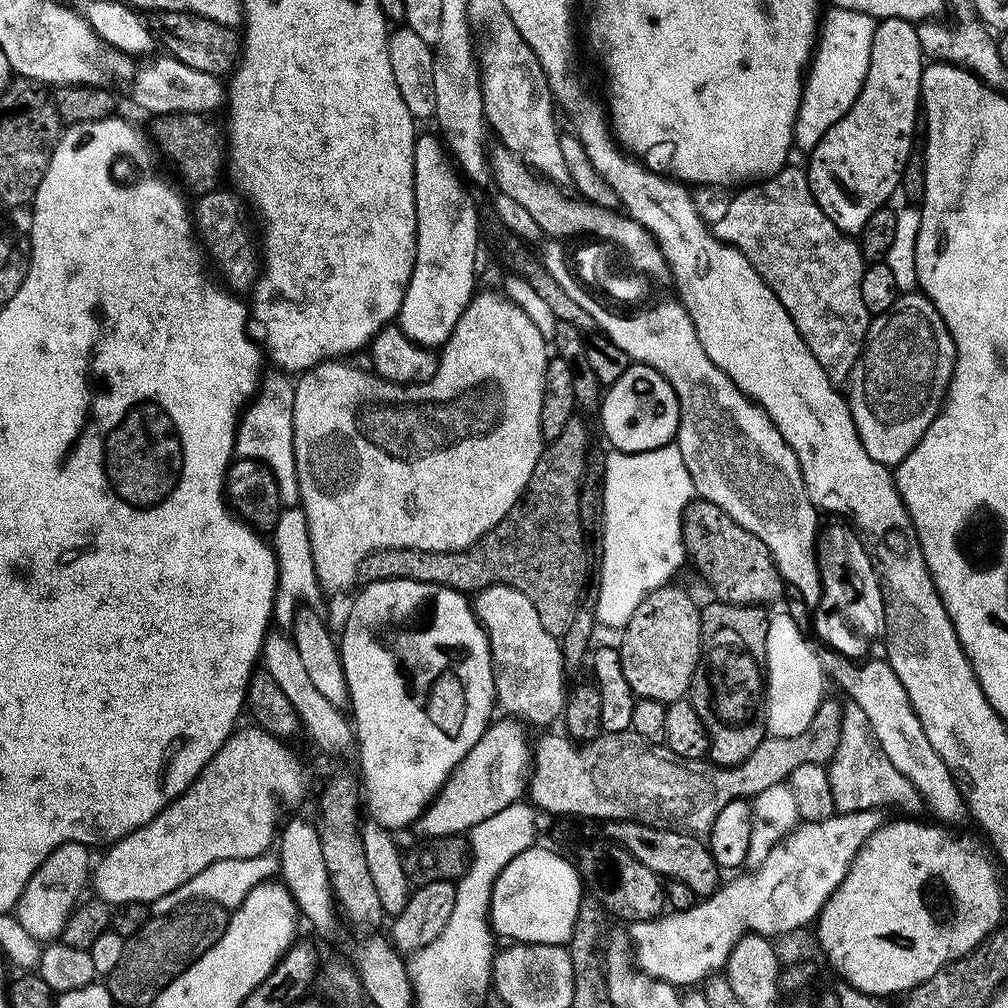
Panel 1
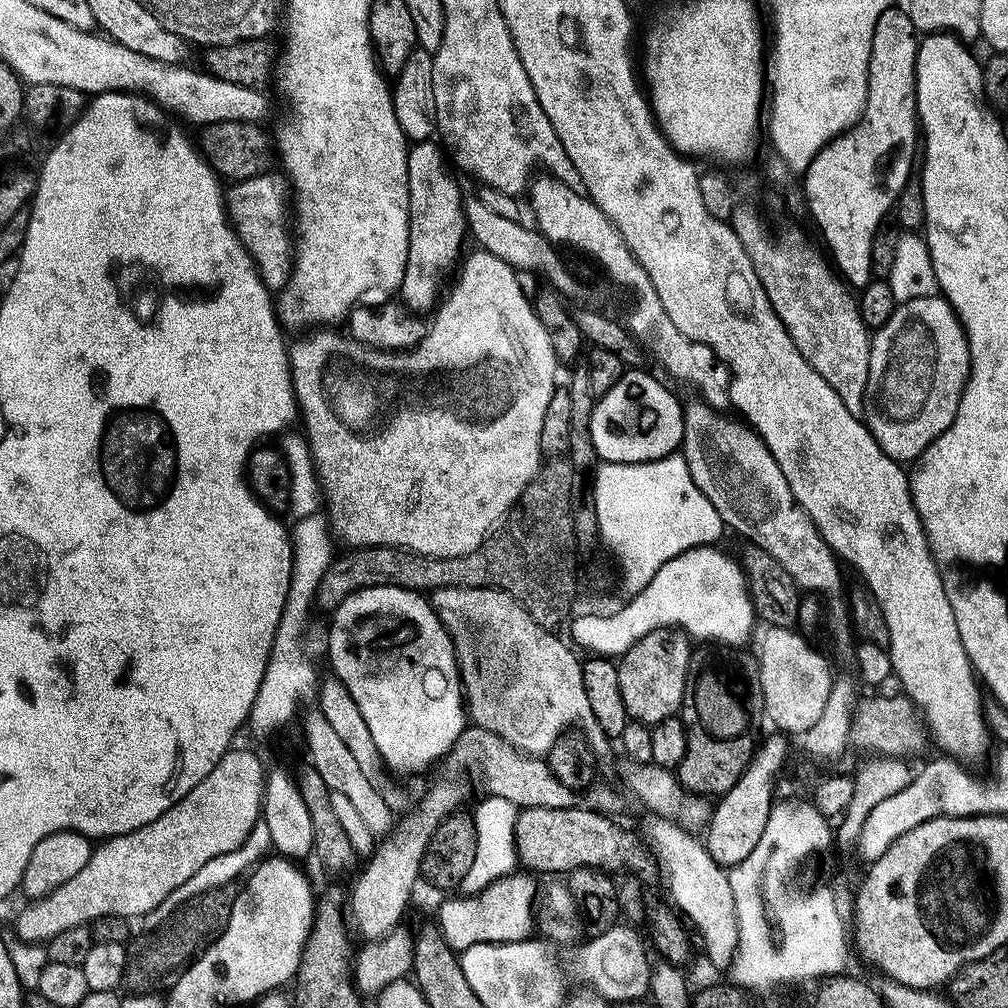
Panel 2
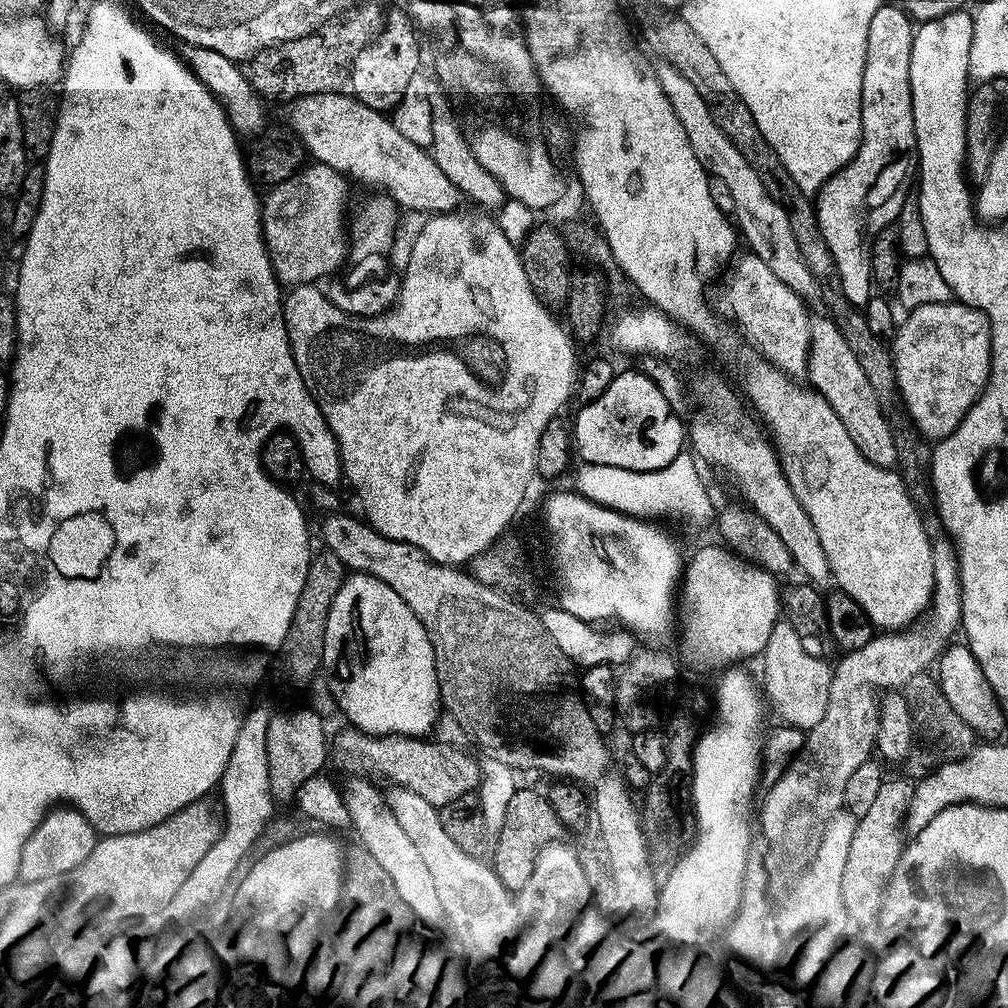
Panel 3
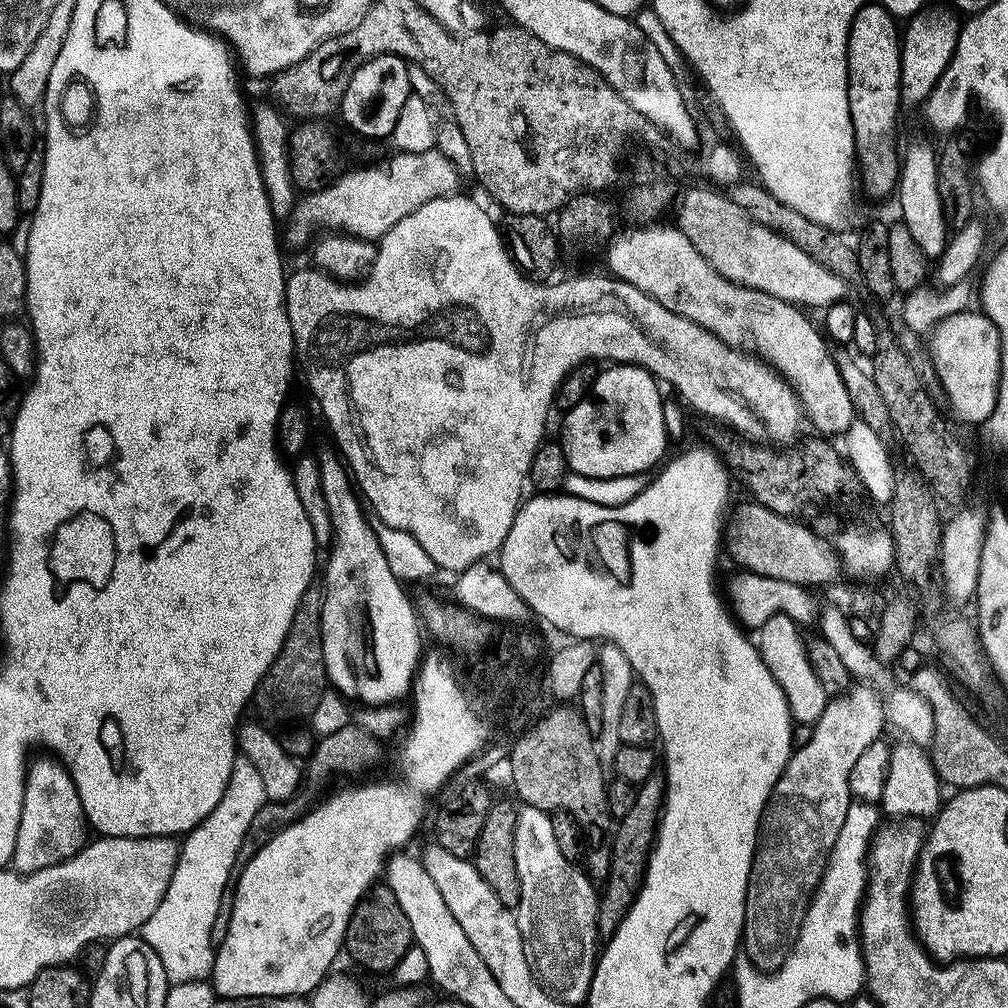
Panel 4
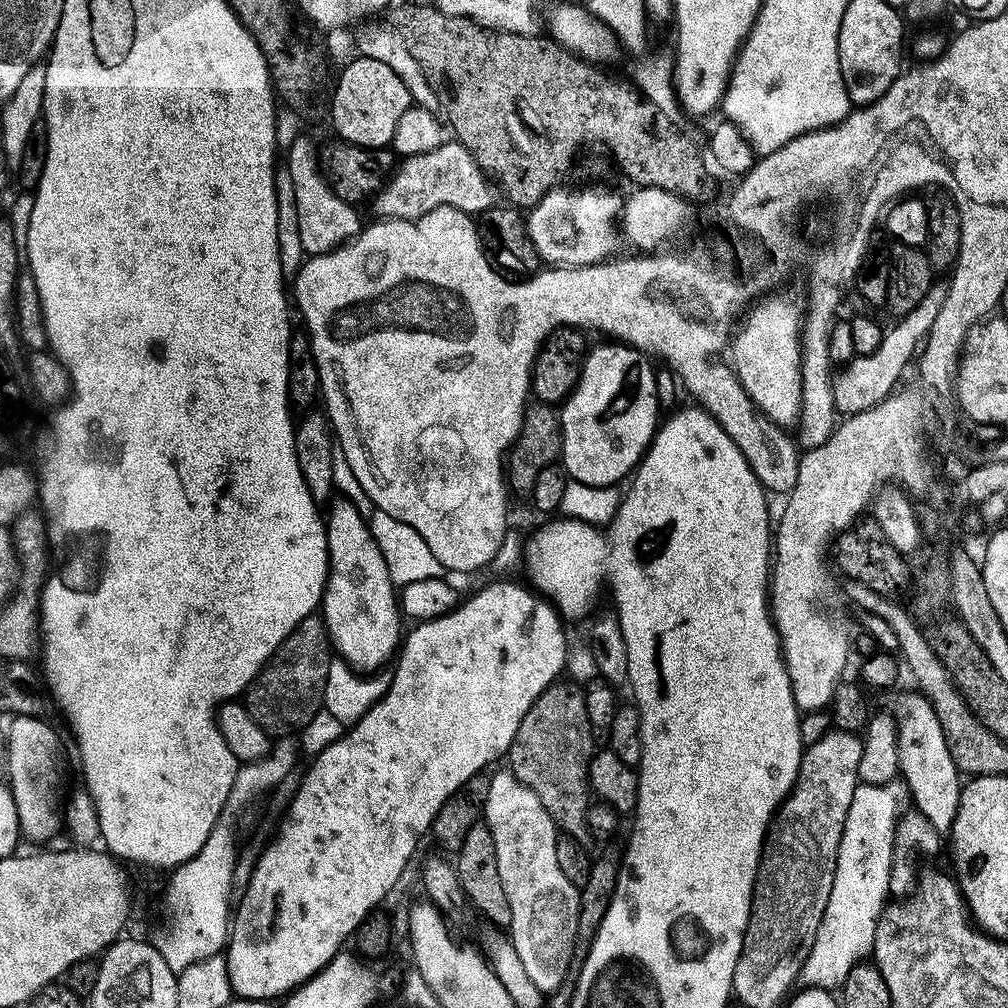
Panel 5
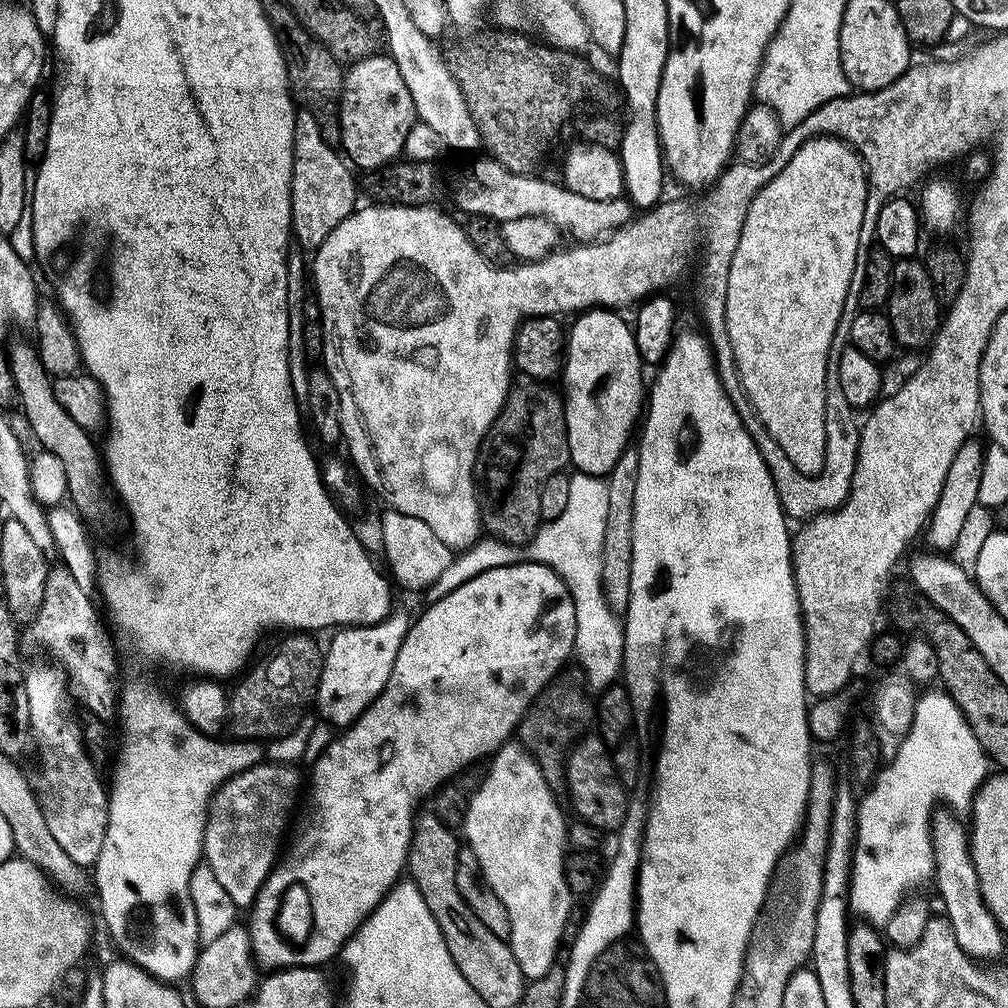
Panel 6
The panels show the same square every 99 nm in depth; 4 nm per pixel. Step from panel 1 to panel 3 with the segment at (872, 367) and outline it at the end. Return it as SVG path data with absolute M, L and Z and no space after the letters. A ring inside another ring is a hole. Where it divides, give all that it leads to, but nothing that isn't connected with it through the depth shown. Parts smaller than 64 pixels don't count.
M959 302L918 306L904 317L905 320L899 321L890 340L896 392L898 400L900 396L912 419L911 427L925 441L935 442L949 436L958 427L964 415L972 409L972 403L988 384L992 365L992 331L982 312Z

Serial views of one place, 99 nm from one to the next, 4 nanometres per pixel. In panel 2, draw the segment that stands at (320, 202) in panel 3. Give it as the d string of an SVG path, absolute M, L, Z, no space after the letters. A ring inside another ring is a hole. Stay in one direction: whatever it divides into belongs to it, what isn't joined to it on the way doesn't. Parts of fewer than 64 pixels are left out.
M269 170L259 176L235 181L227 189L224 206L228 221L252 256L262 282L269 290L285 288L292 273L294 232L290 227L290 184L283 175Z

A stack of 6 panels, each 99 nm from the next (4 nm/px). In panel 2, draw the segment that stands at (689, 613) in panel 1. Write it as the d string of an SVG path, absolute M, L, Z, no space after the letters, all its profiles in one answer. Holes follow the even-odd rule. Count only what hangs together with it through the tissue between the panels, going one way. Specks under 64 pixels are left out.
M658 628L619 657L618 687L622 689L622 702L626 702L626 710L633 721L655 726L681 711L690 683L688 663L692 660L692 646L693 641L680 628Z

